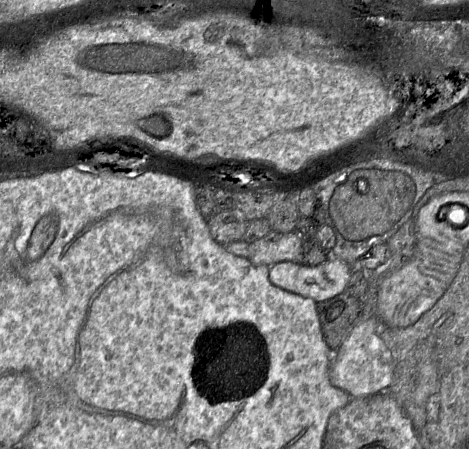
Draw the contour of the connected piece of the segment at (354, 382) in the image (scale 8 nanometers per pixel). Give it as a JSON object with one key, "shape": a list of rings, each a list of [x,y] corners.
{"shape":[[[371,317],[365,321],[359,321],[337,349],[336,359],[332,362],[329,370],[329,379],[333,386],[345,391],[351,398],[362,398],[385,392],[393,383],[394,368],[392,361],[383,361],[380,357],[373,355],[367,350],[367,341],[376,333],[381,336],[381,326],[375,317]]]}

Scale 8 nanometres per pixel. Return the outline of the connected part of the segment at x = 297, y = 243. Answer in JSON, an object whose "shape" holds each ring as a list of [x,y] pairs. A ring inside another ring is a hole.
{"shape":[[[271,230],[249,244],[248,259],[254,265],[274,265],[281,261],[303,263],[303,239],[294,231]]]}

